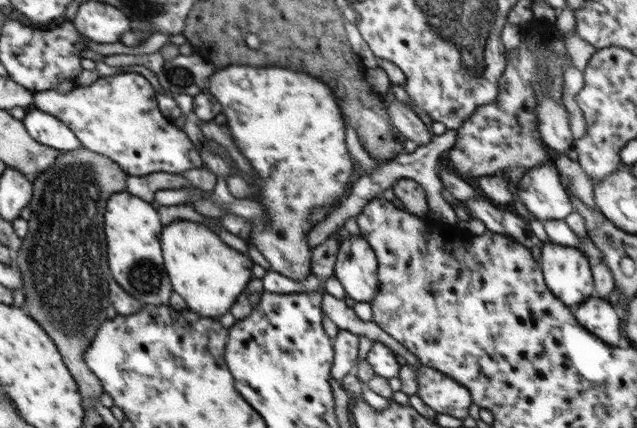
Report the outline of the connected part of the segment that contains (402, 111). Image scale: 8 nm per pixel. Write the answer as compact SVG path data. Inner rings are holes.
M396 99L386 108L391 122L406 136L407 140L413 140L418 146L426 145L432 139L427 125L419 119L419 115L405 104Z

